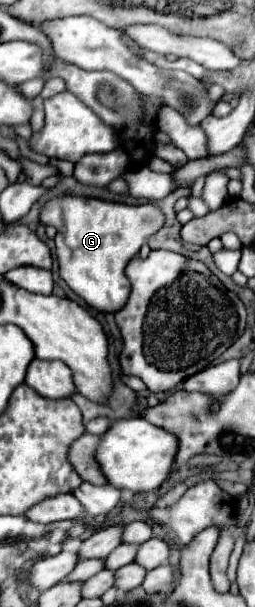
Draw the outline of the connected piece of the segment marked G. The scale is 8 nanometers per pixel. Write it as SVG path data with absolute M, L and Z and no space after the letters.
M64 193L42 205L40 221L42 225L54 225L58 229L54 239L56 257L60 263L60 277L66 285L90 307L114 313L126 303L130 293L124 267L138 255L142 243L164 225L164 215L152 203L128 205Z

